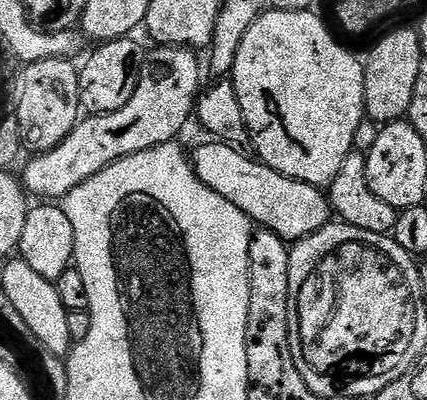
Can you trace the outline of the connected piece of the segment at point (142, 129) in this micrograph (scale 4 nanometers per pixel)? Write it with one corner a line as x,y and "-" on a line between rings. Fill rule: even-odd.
154,46
141,64
139,85
123,109
106,115
82,118
70,135
55,149
34,154
25,167
23,186
41,201
61,201
71,189
83,185
95,173
128,155
172,143
195,111
201,83
201,67
192,50
184,47

